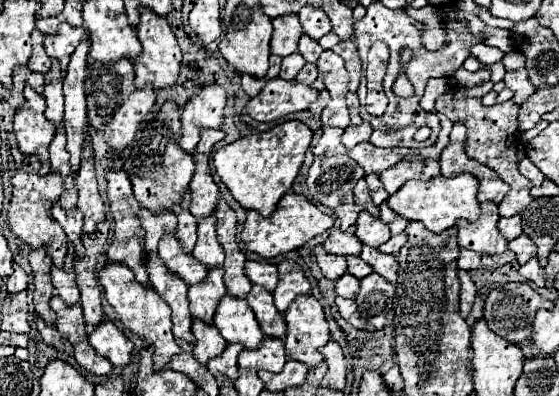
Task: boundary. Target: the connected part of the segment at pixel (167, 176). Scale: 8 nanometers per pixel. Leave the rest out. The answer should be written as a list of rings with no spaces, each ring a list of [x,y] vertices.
[[[165,101],[155,119],[147,121],[147,125],[139,131],[139,139],[143,141],[133,141],[133,149],[129,159],[125,161],[123,169],[127,171],[135,199],[141,203],[141,207],[153,211],[153,213],[163,213],[169,211],[173,205],[181,203],[181,197],[189,189],[195,163],[193,155],[185,153],[179,147],[179,137],[181,137],[181,113],[179,107],[173,101]]]

